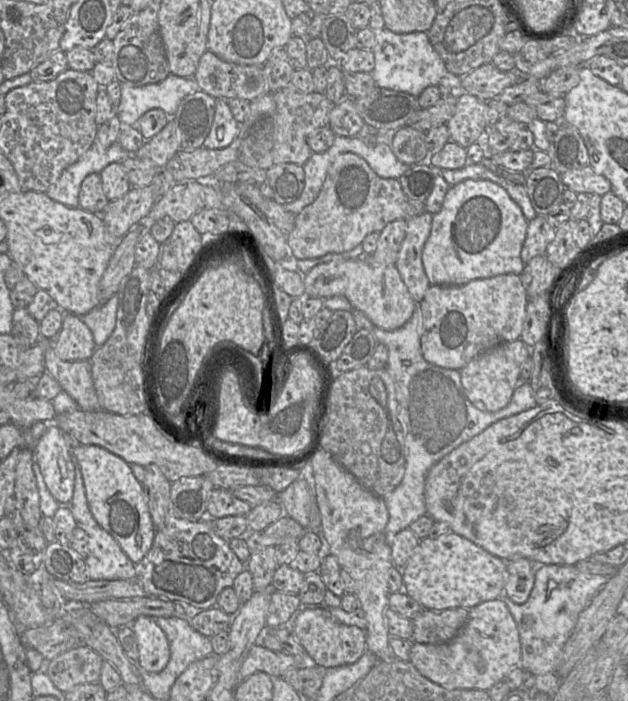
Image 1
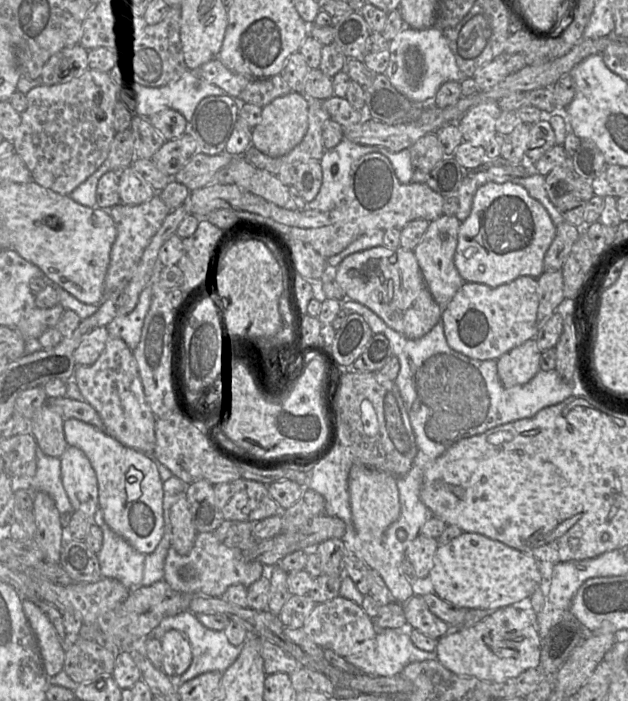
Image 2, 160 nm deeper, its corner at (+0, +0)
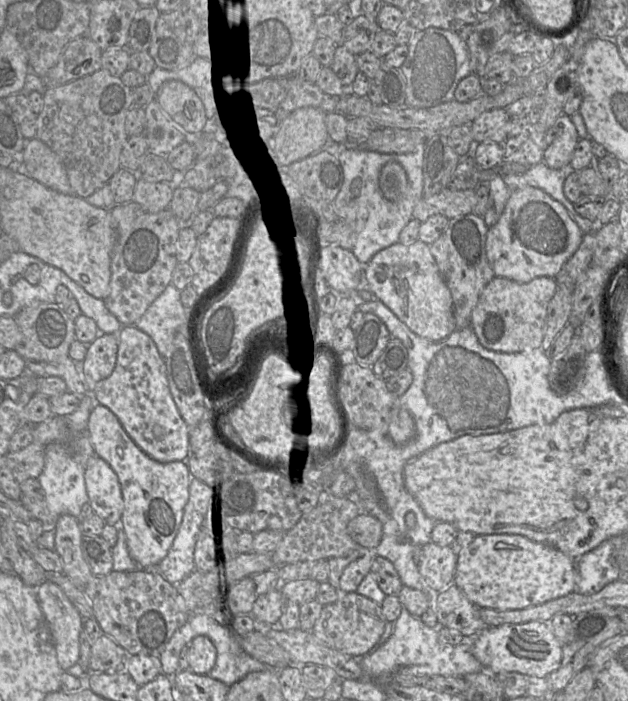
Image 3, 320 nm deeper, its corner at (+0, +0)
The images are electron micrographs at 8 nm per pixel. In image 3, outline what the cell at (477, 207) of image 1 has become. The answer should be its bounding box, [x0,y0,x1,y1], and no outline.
[486,190,584,283]

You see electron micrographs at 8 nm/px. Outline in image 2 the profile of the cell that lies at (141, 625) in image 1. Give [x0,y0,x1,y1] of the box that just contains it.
[160,630,192,677]

